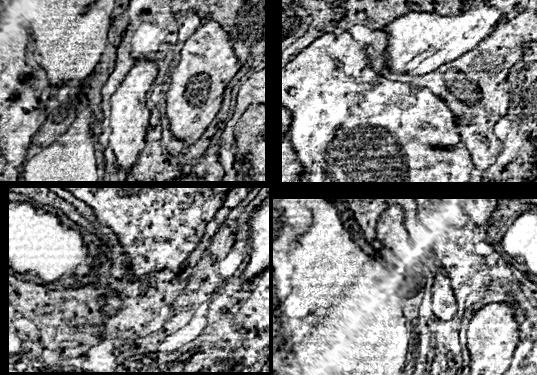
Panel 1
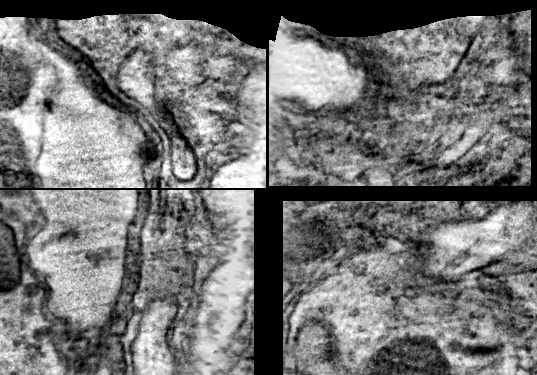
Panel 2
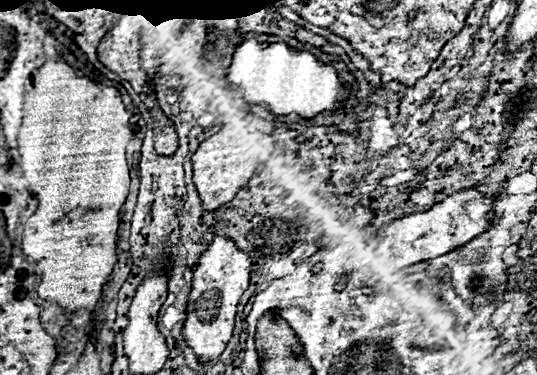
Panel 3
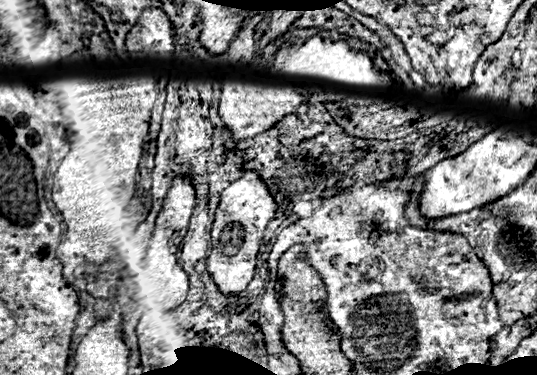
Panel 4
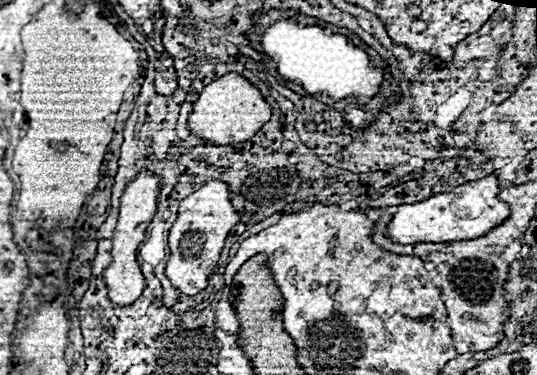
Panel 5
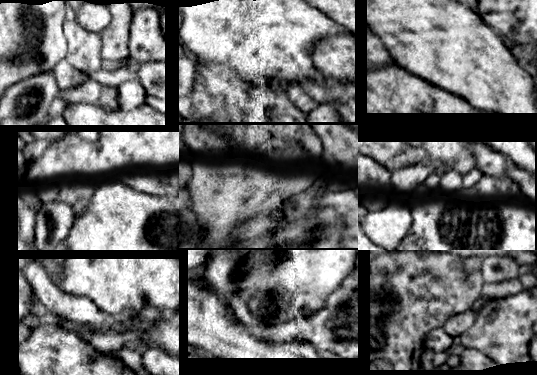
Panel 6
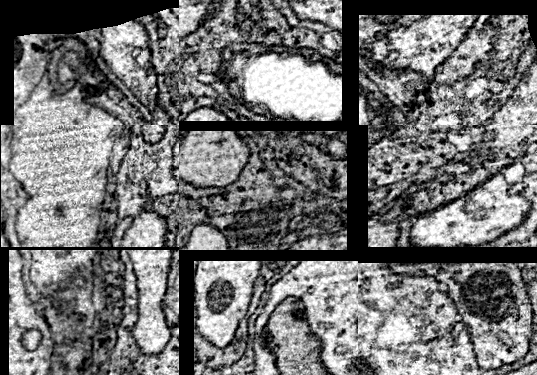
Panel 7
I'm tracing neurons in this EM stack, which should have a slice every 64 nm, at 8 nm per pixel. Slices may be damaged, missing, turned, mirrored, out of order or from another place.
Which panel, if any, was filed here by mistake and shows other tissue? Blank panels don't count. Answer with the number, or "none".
6

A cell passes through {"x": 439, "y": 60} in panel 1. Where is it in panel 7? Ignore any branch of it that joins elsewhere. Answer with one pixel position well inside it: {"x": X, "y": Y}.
{"x": 483, "y": 215}

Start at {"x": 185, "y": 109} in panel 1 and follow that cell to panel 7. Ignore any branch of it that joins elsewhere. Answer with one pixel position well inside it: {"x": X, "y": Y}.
{"x": 225, "y": 277}

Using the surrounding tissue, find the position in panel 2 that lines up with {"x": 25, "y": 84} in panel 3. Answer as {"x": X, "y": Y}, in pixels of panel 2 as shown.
{"x": 43, "y": 110}

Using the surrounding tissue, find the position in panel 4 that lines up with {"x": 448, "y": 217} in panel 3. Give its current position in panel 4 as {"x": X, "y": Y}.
{"x": 483, "y": 156}

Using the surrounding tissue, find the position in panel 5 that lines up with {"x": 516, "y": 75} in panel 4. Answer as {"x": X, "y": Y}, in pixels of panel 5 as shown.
{"x": 493, "y": 56}

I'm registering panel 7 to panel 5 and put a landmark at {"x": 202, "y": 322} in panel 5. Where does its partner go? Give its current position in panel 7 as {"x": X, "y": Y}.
{"x": 237, "y": 374}

